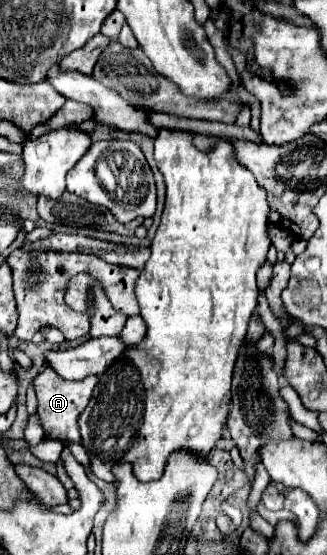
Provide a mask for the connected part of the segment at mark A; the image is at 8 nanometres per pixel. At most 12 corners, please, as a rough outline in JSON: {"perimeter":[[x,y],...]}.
{"perimeter":[[48,368],[34,378],[48,438],[82,442],[78,416],[96,376],[68,382]]}

